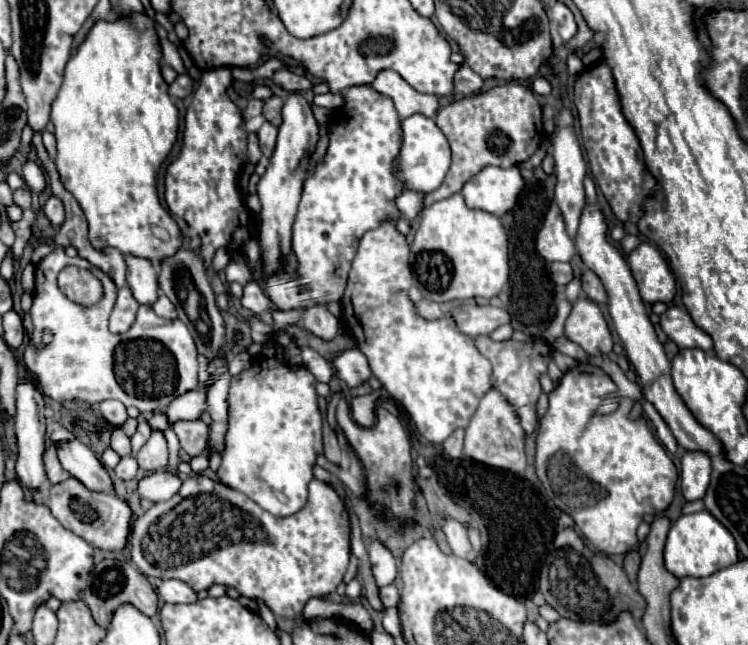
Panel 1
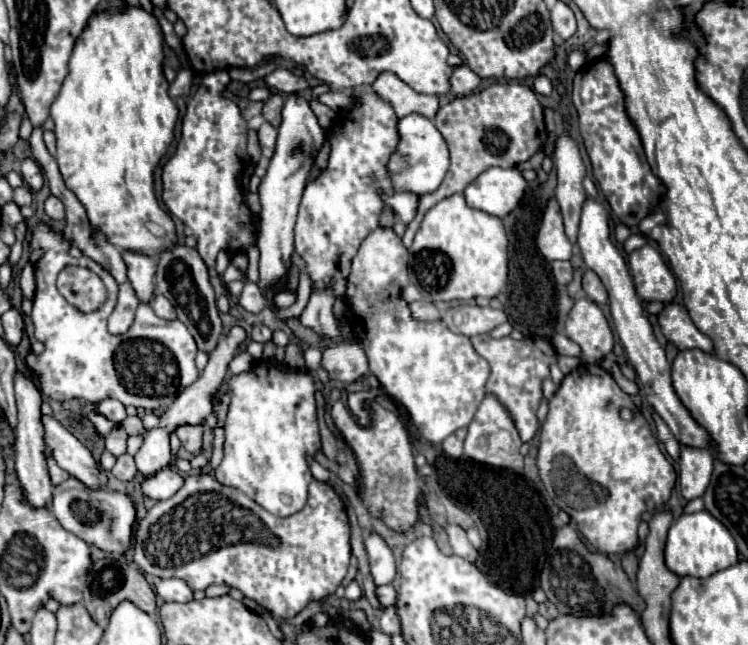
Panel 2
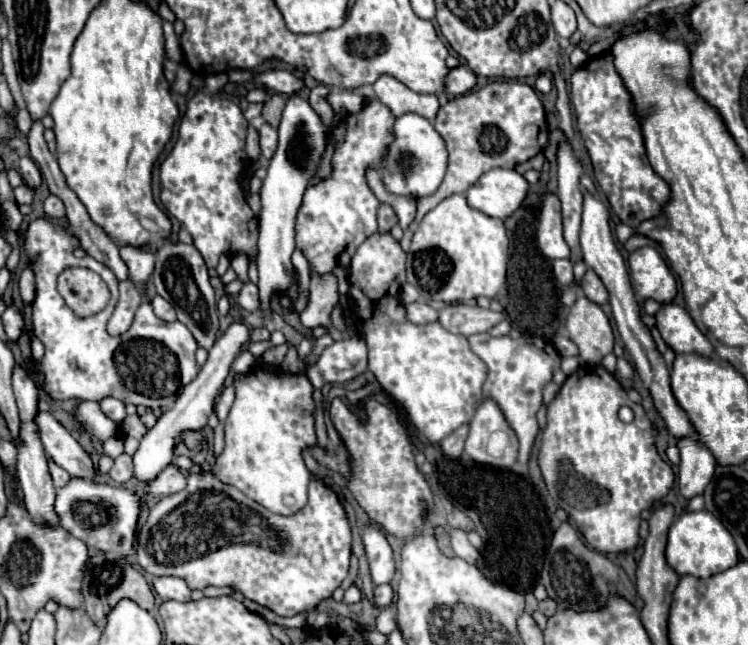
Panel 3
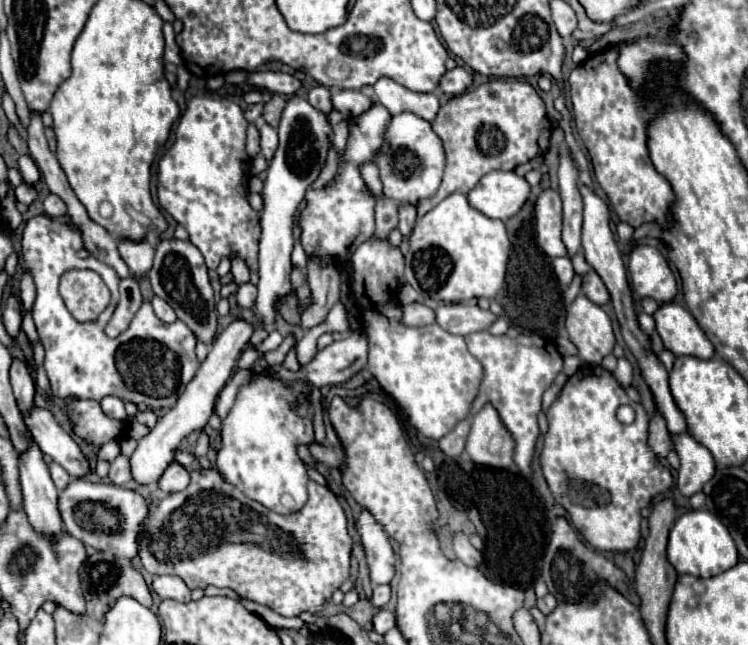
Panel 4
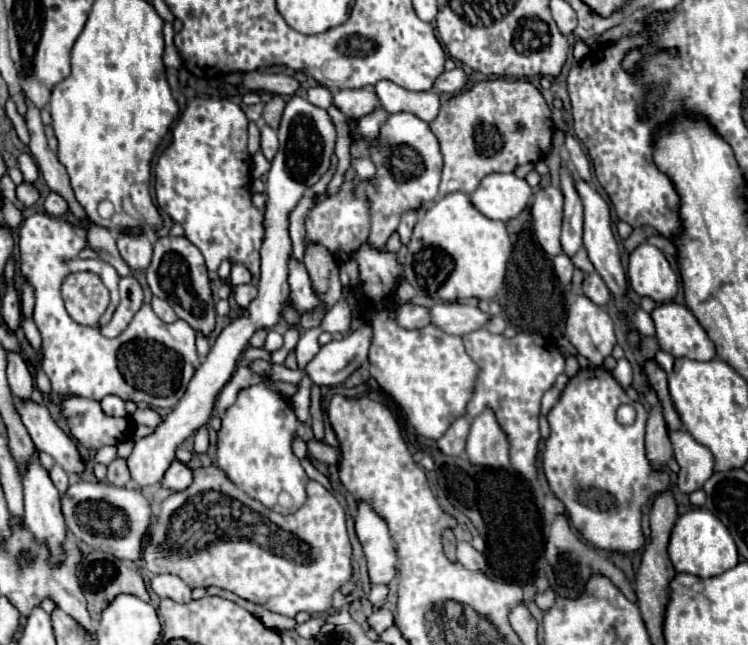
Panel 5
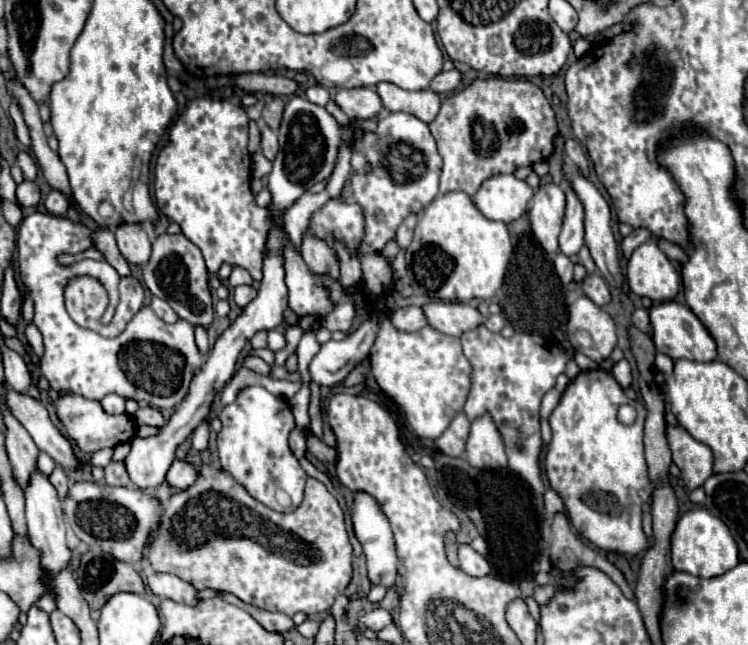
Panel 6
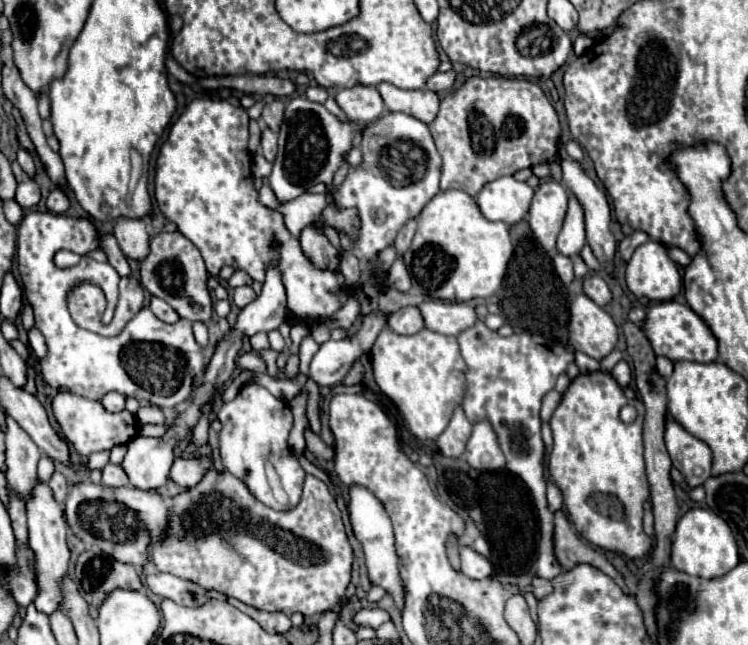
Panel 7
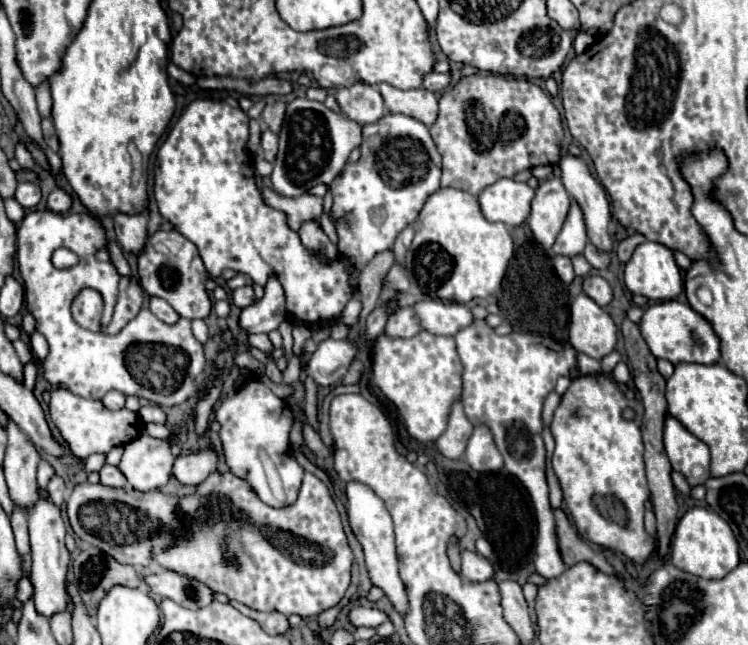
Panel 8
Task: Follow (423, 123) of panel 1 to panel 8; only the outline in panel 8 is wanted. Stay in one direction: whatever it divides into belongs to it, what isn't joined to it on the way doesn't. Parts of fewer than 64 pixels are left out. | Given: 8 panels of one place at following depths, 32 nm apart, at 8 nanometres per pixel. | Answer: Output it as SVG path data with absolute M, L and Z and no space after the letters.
M386 114L380 122L368 124L362 128L364 142L360 146L362 156L358 162L348 162L340 176L330 184L330 192L334 198L332 218L338 232L338 252L346 258L354 258L358 266L368 264L378 252L390 250L394 246L396 236L410 224L416 222L428 194L440 188L440 154L428 128L404 114Z

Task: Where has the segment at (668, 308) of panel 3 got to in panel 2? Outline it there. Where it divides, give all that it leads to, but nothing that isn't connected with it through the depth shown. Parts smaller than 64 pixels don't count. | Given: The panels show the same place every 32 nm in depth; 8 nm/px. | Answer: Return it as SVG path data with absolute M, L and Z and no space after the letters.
M668 304L658 314L658 326L666 340L670 340L680 350L698 348L704 354L712 352L712 342L694 326L688 312L678 304Z

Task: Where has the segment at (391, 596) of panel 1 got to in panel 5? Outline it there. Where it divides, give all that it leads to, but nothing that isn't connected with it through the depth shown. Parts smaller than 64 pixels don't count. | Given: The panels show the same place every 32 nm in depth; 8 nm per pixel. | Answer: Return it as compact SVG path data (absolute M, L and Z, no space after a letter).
M372 586L372 592L370 592L368 600L374 606L382 606L382 602L386 600L386 594L388 594L388 586Z

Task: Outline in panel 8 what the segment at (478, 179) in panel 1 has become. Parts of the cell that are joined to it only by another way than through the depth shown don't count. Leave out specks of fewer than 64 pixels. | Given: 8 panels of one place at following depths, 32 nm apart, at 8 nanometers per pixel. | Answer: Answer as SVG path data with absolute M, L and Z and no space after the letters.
M502 178L488 186L480 196L480 208L488 222L504 222L512 228L526 224L534 190L526 182Z

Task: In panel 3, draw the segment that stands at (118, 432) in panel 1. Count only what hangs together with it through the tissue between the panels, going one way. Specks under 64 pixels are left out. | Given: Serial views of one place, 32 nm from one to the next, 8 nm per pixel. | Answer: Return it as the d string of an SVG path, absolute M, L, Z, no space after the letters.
M116 434L116 438L110 438L108 442L104 442L104 456L110 456L112 460L118 458L122 454L122 436Z

